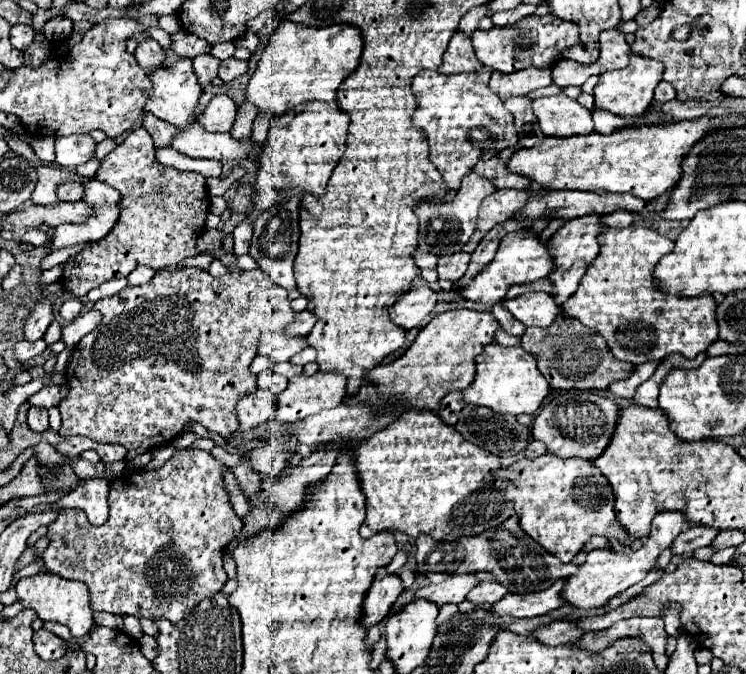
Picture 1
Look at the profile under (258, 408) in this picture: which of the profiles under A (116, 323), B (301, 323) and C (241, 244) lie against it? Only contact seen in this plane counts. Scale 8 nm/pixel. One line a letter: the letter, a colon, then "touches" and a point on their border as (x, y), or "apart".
A: touches (237, 413)
B: apart
C: apart

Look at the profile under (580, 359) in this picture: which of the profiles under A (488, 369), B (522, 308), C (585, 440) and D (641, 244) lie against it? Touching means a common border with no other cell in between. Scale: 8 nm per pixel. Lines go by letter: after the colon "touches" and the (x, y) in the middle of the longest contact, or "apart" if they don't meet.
A: touches (536, 364)
B: touches (538, 326)
C: touches (585, 390)
D: touches (611, 350)

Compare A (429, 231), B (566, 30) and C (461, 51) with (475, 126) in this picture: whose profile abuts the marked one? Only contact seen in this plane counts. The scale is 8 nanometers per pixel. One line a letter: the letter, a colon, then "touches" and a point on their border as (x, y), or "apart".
A: touches (462, 180)
B: touches (488, 66)
C: touches (459, 72)

